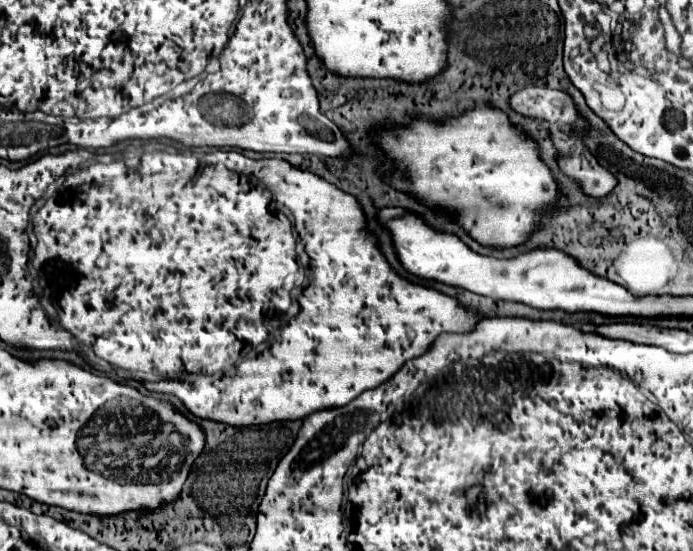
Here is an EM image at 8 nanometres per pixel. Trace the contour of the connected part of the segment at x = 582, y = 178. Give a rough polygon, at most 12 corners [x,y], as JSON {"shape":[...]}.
{"shape":[[591,154],[561,156],[561,170],[585,194],[601,198],[615,186],[615,174]]}

